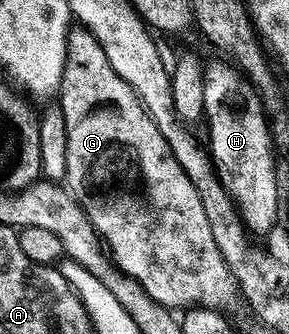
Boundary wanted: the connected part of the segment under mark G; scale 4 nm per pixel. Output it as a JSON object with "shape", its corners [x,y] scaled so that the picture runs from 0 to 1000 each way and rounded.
{"shape":[[[280,81],[246,84],[242,102],[228,108],[228,198],[215,216],[211,290],[208,323],[221,344],[221,380],[235,404],[235,512],[221,551],[270,599],[270,617],[311,659],[329,695],[349,710],[381,778],[408,796],[412,811],[453,829],[512,886],[540,895],[540,907],[554,907],[571,925],[592,931],[619,931],[616,925],[644,931],[661,919],[785,931],[782,925],[817,922],[824,907],[830,913],[820,835],[792,808],[789,787],[779,784],[775,766],[747,734],[730,671],[720,668],[720,653],[706,644],[692,575],[668,554],[664,536],[640,518],[637,500],[623,500],[623,488],[609,482],[609,464],[581,440],[567,404],[554,404],[554,380],[540,380],[540,368],[512,344],[512,332],[491,317],[484,296],[457,272],[457,260],[443,260],[443,249],[429,249],[429,237],[415,237],[415,225],[401,225],[401,213],[388,213],[388,189],[374,189],[374,177],[360,165],[360,141],[346,141],[332,114],[304,90]]]}

